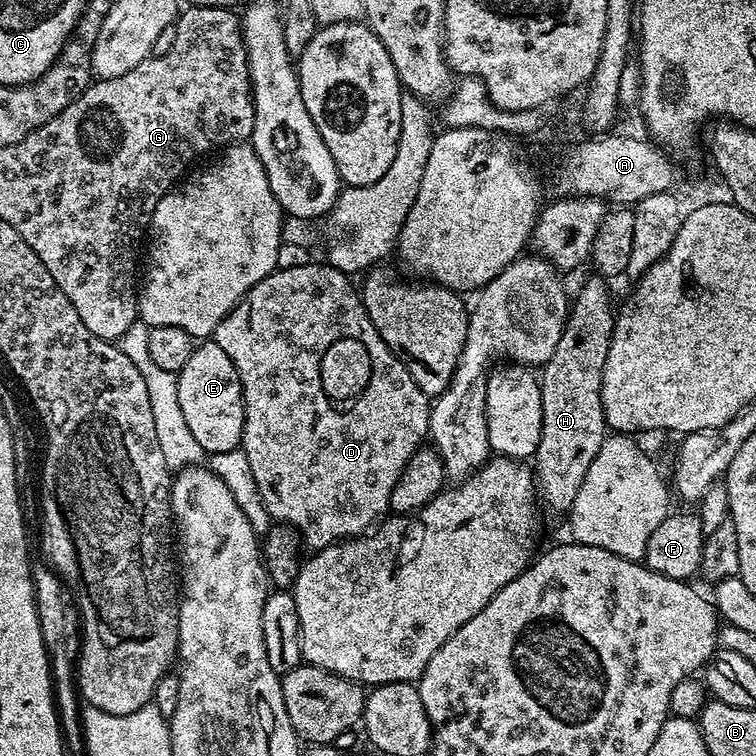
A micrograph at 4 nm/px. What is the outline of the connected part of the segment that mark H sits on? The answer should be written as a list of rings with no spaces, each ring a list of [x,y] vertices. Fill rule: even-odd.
[[[599,275],[592,277],[571,297],[568,321],[554,354],[542,365],[538,383],[542,394],[542,434],[534,457],[534,483],[539,499],[556,512],[567,513],[590,466],[604,444],[602,370],[612,337],[614,304]]]

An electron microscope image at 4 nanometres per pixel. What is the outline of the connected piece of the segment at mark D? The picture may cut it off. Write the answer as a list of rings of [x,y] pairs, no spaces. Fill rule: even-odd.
[[[327,262],[321,264],[296,264],[293,268],[284,268],[285,266],[277,267],[276,271],[272,272],[266,278],[262,278],[262,282],[255,284],[243,298],[232,307],[226,314],[226,318],[222,318],[222,322],[218,322],[214,333],[214,342],[218,346],[222,346],[222,350],[226,350],[226,358],[230,358],[230,362],[234,362],[234,366],[238,370],[238,378],[240,385],[244,391],[244,438],[242,441],[242,450],[246,454],[246,458],[250,458],[250,470],[254,473],[254,482],[258,482],[258,490],[260,496],[264,500],[264,506],[268,511],[269,517],[273,521],[279,522],[281,525],[287,526],[295,530],[302,537],[305,545],[309,544],[309,549],[319,550],[328,548],[331,544],[341,540],[363,536],[369,531],[389,511],[390,494],[394,490],[394,486],[398,482],[398,478],[404,472],[406,462],[410,459],[417,448],[425,443],[428,436],[428,413],[430,411],[430,400],[422,394],[422,390],[418,390],[418,386],[414,382],[414,378],[410,378],[410,370],[406,370],[403,360],[391,352],[386,346],[386,342],[382,342],[382,338],[378,334],[378,330],[374,330],[374,322],[370,322],[368,311],[364,305],[361,293],[351,284],[349,277],[345,273],[340,272],[337,268],[332,267]]]

